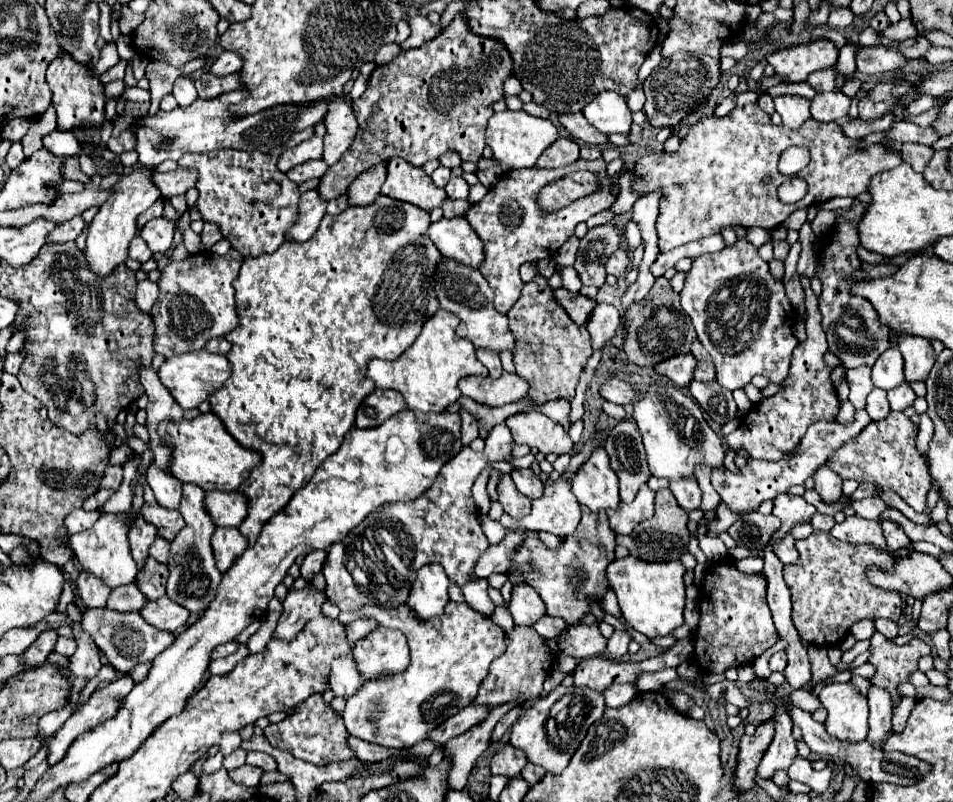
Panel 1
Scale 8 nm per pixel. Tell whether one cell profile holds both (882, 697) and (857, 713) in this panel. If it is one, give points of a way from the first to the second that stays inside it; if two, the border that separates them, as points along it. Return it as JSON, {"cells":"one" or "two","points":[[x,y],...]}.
{"cells":"two","points":[[866,696],[868,702],[867,708],[869,708],[869,731],[867,734],[867,740]]}

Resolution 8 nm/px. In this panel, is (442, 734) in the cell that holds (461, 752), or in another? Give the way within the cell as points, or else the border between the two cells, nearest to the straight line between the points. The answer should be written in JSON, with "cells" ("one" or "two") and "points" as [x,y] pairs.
{"cells":"two","points":[[442,747],[446,746],[447,742],[454,739],[454,737],[462,736],[462,733],[466,733],[468,729],[481,724],[489,716],[491,708]]}

